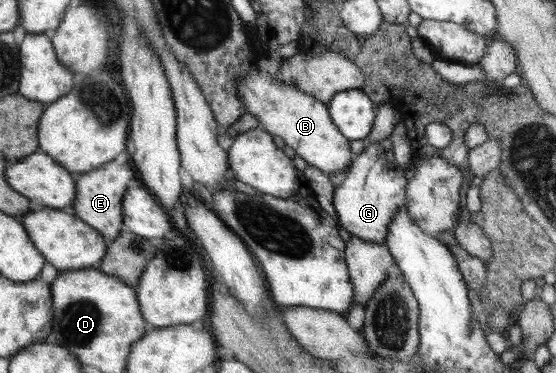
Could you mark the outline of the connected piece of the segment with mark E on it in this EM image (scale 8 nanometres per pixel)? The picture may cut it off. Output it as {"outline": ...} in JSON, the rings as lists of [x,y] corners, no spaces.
{"outline":[[[109,162],[106,166],[89,173],[81,173],[76,176],[77,196],[69,210],[83,219],[83,222],[95,227],[108,242],[113,241],[114,238],[121,236],[121,232],[125,229],[123,198],[130,183],[136,180],[137,176],[135,164],[131,162],[122,166],[116,162]]]}

